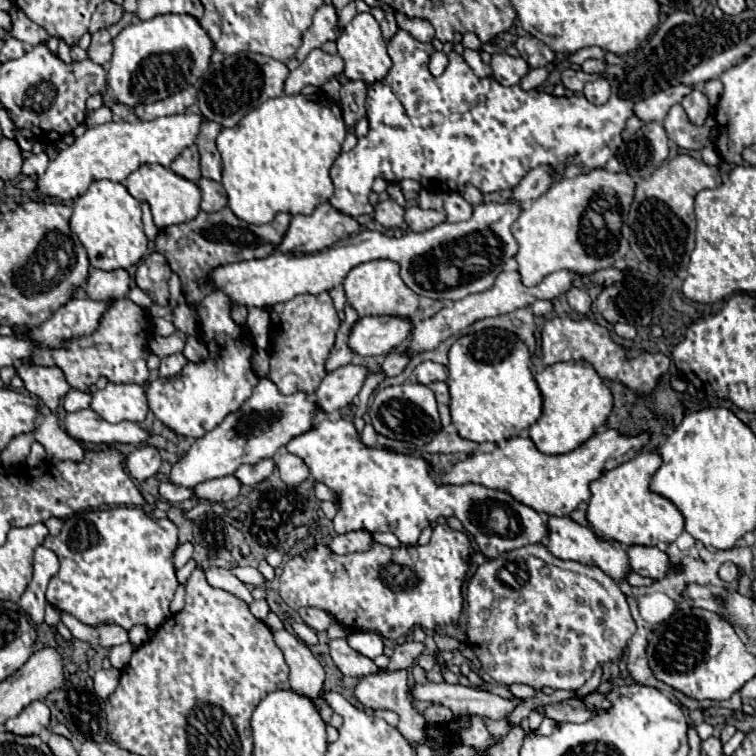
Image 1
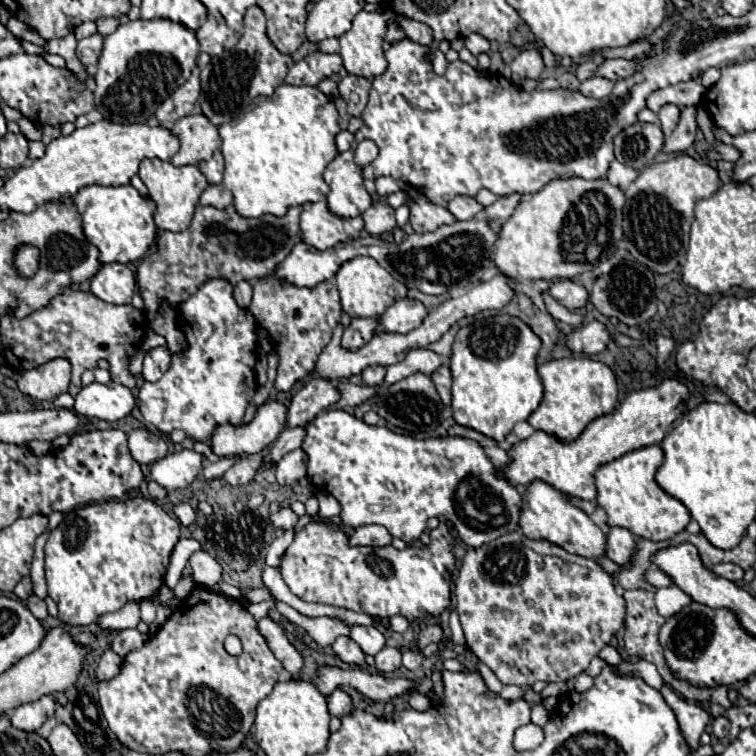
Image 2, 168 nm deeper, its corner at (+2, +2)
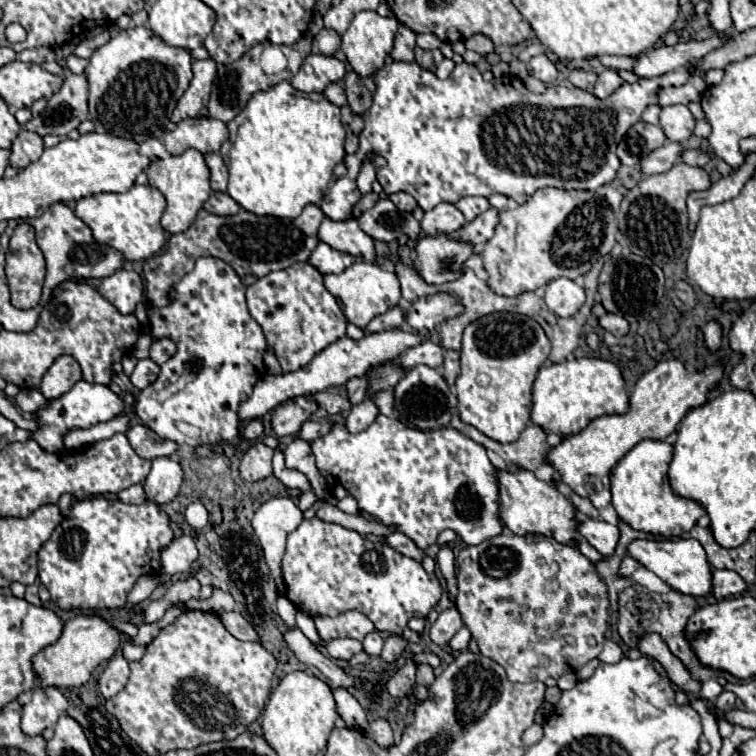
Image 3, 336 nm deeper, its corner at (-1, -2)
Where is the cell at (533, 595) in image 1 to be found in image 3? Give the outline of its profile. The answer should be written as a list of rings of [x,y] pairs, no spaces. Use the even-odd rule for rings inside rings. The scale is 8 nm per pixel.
[[[505,528],[499,536],[495,536],[491,540],[485,540],[485,542],[481,542],[477,546],[467,546],[467,548],[463,548],[459,552],[459,556],[457,556],[457,588],[459,588],[459,594],[455,598],[455,606],[459,608],[465,626],[471,630],[473,638],[479,642],[481,654],[489,656],[495,662],[499,662],[505,668],[505,672],[507,672],[511,682],[533,682],[533,680],[541,680],[543,682],[545,678],[559,678],[559,676],[563,676],[567,672],[577,672],[589,660],[597,658],[601,648],[603,648],[605,630],[607,630],[607,622],[609,622],[609,614],[607,614],[607,608],[609,608],[607,586],[603,584],[603,580],[595,572],[595,564],[589,558],[585,558],[573,546],[559,544],[553,538],[547,538],[547,536],[535,536],[535,534],[517,536],[517,534],[513,534],[513,532],[509,532]]]

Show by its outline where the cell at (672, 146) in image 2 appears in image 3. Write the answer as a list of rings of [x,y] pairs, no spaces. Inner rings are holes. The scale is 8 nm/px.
[[[665,144],[663,148],[657,148],[655,152],[647,154],[641,162],[639,162],[639,168],[645,176],[651,176],[651,174],[661,174],[661,172],[667,172],[681,156],[683,152],[683,146],[681,144]]]

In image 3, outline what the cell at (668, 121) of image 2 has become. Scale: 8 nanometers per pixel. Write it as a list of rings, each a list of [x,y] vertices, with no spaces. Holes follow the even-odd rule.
[[[683,104],[665,106],[661,112],[661,128],[671,142],[685,144],[695,128],[695,116]]]

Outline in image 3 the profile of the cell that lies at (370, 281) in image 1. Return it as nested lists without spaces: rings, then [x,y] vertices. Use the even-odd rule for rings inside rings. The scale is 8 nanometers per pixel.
[[[355,262],[349,268],[345,268],[341,274],[327,274],[325,276],[325,288],[337,298],[341,304],[341,310],[345,318],[359,326],[365,328],[375,316],[387,312],[389,308],[397,306],[401,300],[401,290],[399,290],[399,280],[393,272],[387,272],[379,268],[373,262]]]

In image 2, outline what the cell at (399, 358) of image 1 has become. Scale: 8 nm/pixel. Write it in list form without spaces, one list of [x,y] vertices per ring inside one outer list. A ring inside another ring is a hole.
[[[368,366],[368,368],[362,372],[362,380],[364,380],[364,384],[368,384],[368,386],[378,386],[378,384],[384,382],[384,372],[386,372],[384,366]]]

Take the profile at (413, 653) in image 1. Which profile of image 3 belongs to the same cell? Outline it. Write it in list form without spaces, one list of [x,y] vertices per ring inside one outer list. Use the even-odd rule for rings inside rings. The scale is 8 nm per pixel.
[[[455,606],[443,610],[439,614],[439,618],[435,620],[433,628],[431,628],[431,640],[441,646],[441,648],[447,648],[449,640],[455,636],[455,632],[463,626],[463,620],[459,616],[459,610]]]

